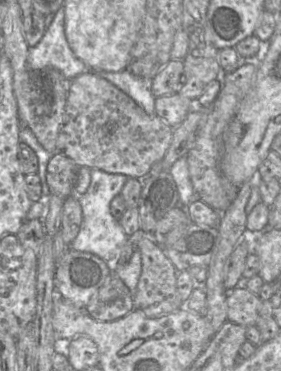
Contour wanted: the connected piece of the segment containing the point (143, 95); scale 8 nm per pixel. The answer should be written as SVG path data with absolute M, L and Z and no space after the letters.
M128 70L118 72L93 71L133 99L148 115L155 113L152 79L133 75Z

